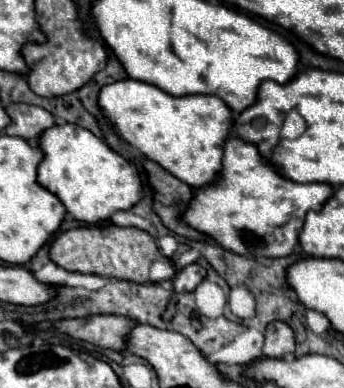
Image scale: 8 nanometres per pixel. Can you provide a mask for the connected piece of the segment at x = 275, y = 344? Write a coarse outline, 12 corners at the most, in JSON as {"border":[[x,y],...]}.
{"border":[[285,322],[265,330],[263,354],[289,358],[295,352],[293,330]]}

